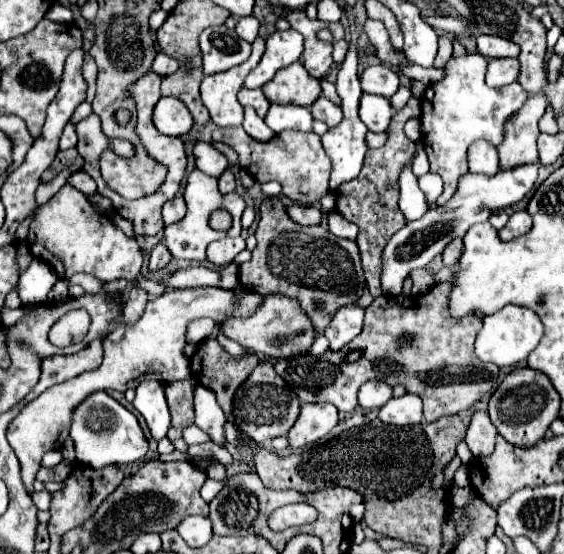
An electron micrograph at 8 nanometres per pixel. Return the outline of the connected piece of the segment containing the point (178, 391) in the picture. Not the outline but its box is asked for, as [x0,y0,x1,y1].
[164,378,194,452]

